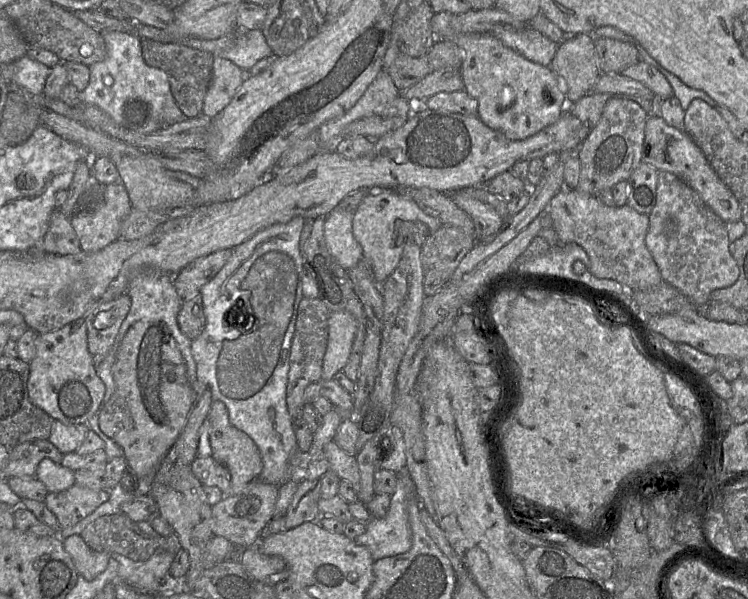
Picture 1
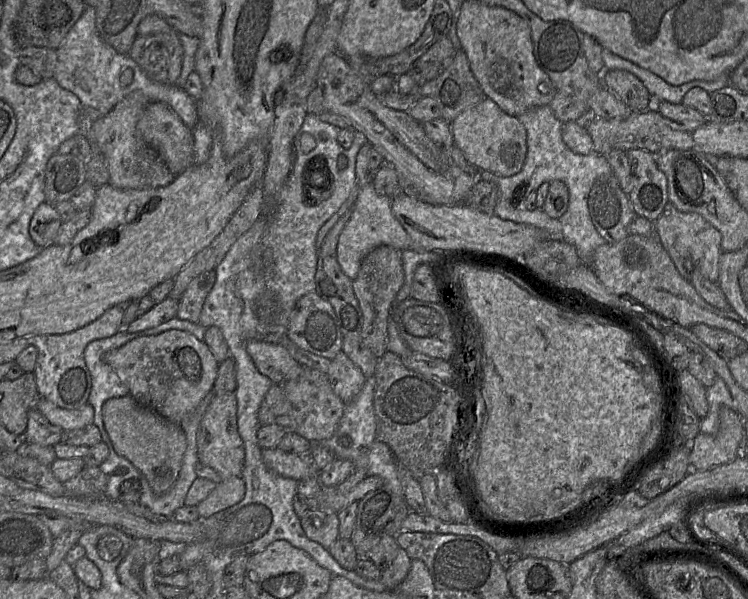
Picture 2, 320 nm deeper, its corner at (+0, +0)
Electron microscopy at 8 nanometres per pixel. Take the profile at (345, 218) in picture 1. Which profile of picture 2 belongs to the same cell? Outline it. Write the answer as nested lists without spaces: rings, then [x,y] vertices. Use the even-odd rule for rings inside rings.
[[[367,142],[357,155],[356,176],[360,190],[353,205],[353,213],[343,228],[337,244],[338,263],[342,271],[351,280],[356,278],[363,259],[376,247],[386,245],[400,251],[411,247],[409,235],[393,215],[391,198],[379,195],[371,181],[368,169],[368,155],[371,148],[371,143]]]

